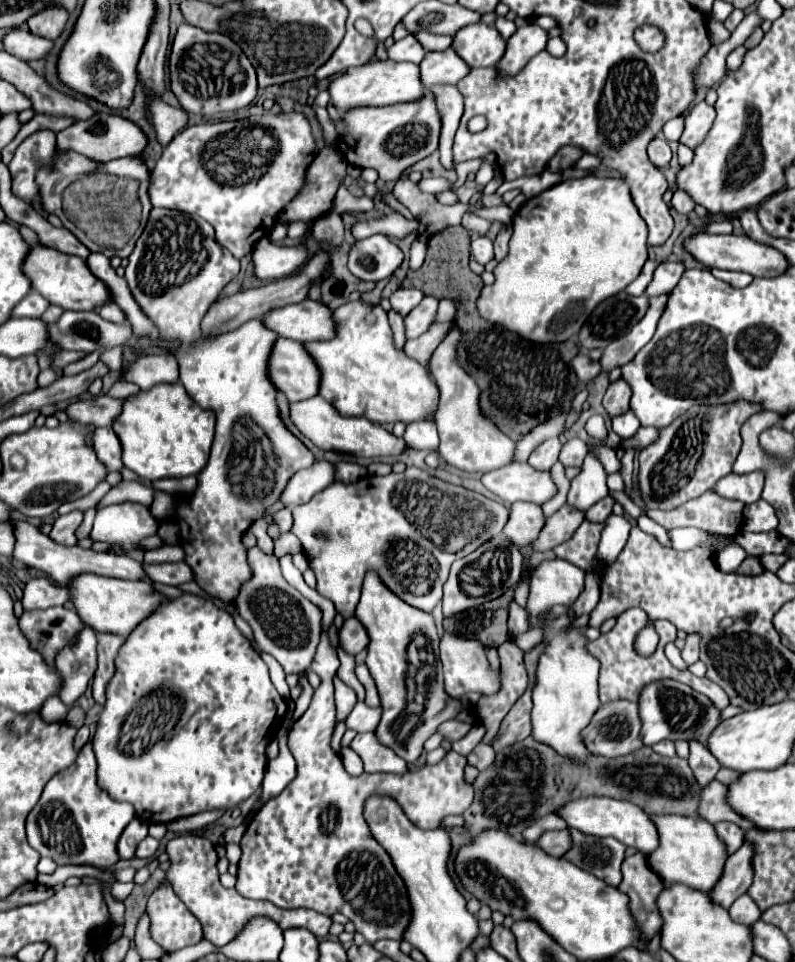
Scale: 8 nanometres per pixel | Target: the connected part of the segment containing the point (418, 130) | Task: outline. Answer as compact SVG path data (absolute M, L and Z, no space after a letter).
M430 90L424 92L422 100L382 108L354 108L342 114L342 118L348 126L346 132L338 128L344 158L352 166L378 170L382 182L396 182L406 168L438 150L442 116L436 106L436 96Z

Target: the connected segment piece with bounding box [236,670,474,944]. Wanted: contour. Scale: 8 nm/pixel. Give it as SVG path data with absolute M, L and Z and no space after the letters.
M320 670L320 676L322 676L322 684L318 686L318 690L314 690L314 698L312 698L308 710L304 712L302 718L296 720L294 730L292 730L290 736L288 736L288 748L290 748L290 752L294 754L294 758L296 758L296 762L298 762L298 776L296 776L278 796L270 798L270 800L258 810L258 814L252 818L250 826L246 828L246 832L244 832L242 840L240 840L242 858L240 858L240 862L238 862L236 890L238 890L242 896L246 896L246 898L252 898L252 900L268 900L268 902L272 902L272 904L276 904L276 906L280 906L280 908L310 908L310 910L316 910L316 912L322 912L322 914L328 914L328 916L332 916L334 912L342 912L344 916L348 916L350 922L354 922L356 932L360 932L360 934L366 938L368 944L376 944L378 940L384 940L384 938L402 942L402 932L406 932L406 924L410 924L410 916L412 916L412 912L410 912L410 900L408 900L408 896L406 896L406 884L404 884L404 880L398 876L398 872L396 872L396 868L394 868L394 864L392 864L392 860L390 860L390 854L388 854L388 852L374 840L374 836L370 834L370 828L368 828L368 824L366 824L366 820L364 820L364 804L366 804L366 800L368 800L370 796L390 796L390 798L394 798L394 800L402 806L404 814L410 818L410 822L412 822L416 828L420 828L420 830L440 830L440 828L442 828L442 822L444 822L444 818L446 818L448 814L464 814L466 808L472 804L472 796L474 796L472 786L464 782L466 758L464 758L462 754L450 750L438 764L434 764L434 766L426 764L424 768L408 770L408 772L402 774L402 776L398 776L398 774L366 774L366 778L354 778L354 776L350 776L350 774L344 770L344 764L342 764L340 754L334 752L332 746L330 746L332 736L334 736L334 730L336 730L336 704L334 704L332 674L326 674L326 676L324 676L322 670Z

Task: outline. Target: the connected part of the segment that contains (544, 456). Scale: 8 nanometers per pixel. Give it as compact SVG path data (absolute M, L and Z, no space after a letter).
M550 438L546 442L542 442L528 458L528 462L538 468L538 470L550 470L554 466L554 462L558 460L558 452L560 452L560 438Z

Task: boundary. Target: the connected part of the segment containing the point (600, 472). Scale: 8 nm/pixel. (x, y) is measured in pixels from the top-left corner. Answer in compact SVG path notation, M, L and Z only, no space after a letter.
M588 454L582 464L582 472L572 480L566 504L588 512L588 508L592 508L592 504L602 500L606 494L606 472L602 464L592 454Z

